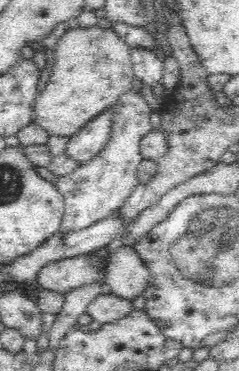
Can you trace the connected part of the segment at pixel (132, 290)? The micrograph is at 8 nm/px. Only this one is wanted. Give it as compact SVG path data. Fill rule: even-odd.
M121 244L109 254L104 281L110 293L132 301L143 294L150 278L148 267L133 246Z

